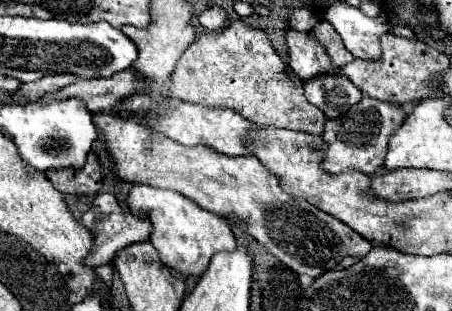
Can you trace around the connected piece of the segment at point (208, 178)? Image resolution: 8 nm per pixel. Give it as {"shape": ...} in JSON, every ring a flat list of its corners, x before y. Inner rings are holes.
{"shape":[[97,112,93,114,93,124,103,134,103,146,111,158,113,172,117,172,121,180,177,190,201,208,221,214,233,224,245,224,247,234,297,274,317,278,337,268,343,256,363,258,373,248,367,238,337,218,303,198,283,192,277,176,255,156,227,156,207,146,189,148,119,112]]}

